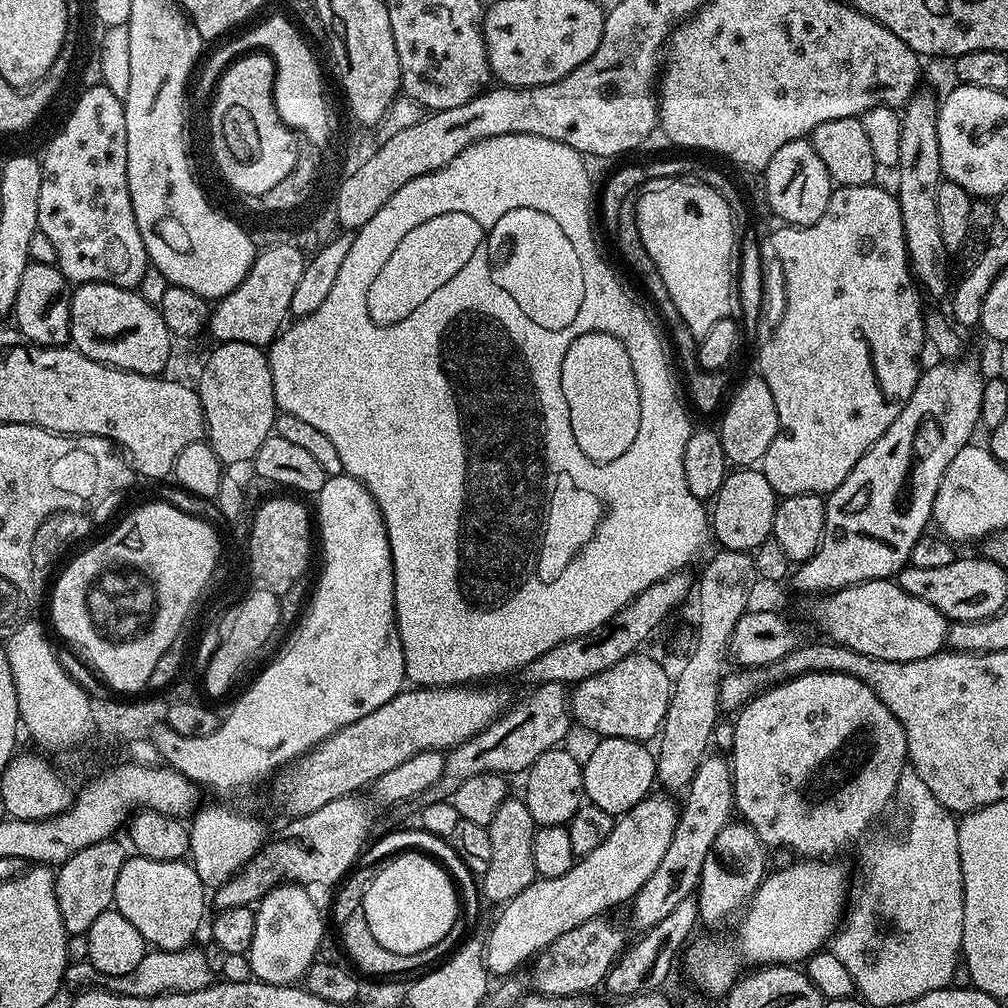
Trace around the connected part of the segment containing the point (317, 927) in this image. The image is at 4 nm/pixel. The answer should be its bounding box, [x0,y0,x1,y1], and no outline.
[247,882,324,984]

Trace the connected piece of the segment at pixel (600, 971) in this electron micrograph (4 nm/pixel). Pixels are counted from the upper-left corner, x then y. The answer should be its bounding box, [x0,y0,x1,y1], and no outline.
[531,915,626,996]

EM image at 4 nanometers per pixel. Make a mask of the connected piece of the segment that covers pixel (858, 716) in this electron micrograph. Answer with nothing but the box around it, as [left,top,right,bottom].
[732,672,908,858]

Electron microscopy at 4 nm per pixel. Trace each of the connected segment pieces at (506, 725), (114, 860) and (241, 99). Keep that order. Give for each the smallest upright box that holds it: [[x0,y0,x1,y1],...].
[[424,684,574,804],[55,838,126,936],[210,50,300,198]]

